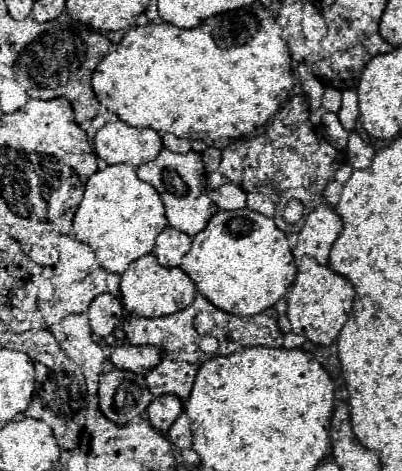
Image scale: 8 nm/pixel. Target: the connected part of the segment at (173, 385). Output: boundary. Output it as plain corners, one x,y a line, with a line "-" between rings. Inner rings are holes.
197,295
195,301
181,309
181,311
175,311
171,315
165,315
165,317
153,317
153,319
147,319
147,317
139,317
139,315
127,315
121,321
120,327
125,335
125,338
132,345
151,345
151,347
159,347
163,359
159,359
159,363
145,375
145,385
149,389
149,393
153,397
163,397
163,395
175,395
181,403
185,403
191,395
191,387
193,387
193,381
195,381
195,375
201,367
201,359
197,357
197,339
199,339
199,333
195,331
193,327
193,317
197,313
207,313
211,319
213,319
213,329
211,329
211,337
215,337
219,341
219,351
217,355
231,355
235,353
239,347
243,347
243,343
233,343
229,341
229,333
233,329
239,329
239,317
235,315
227,315
225,311
213,307
205,297

